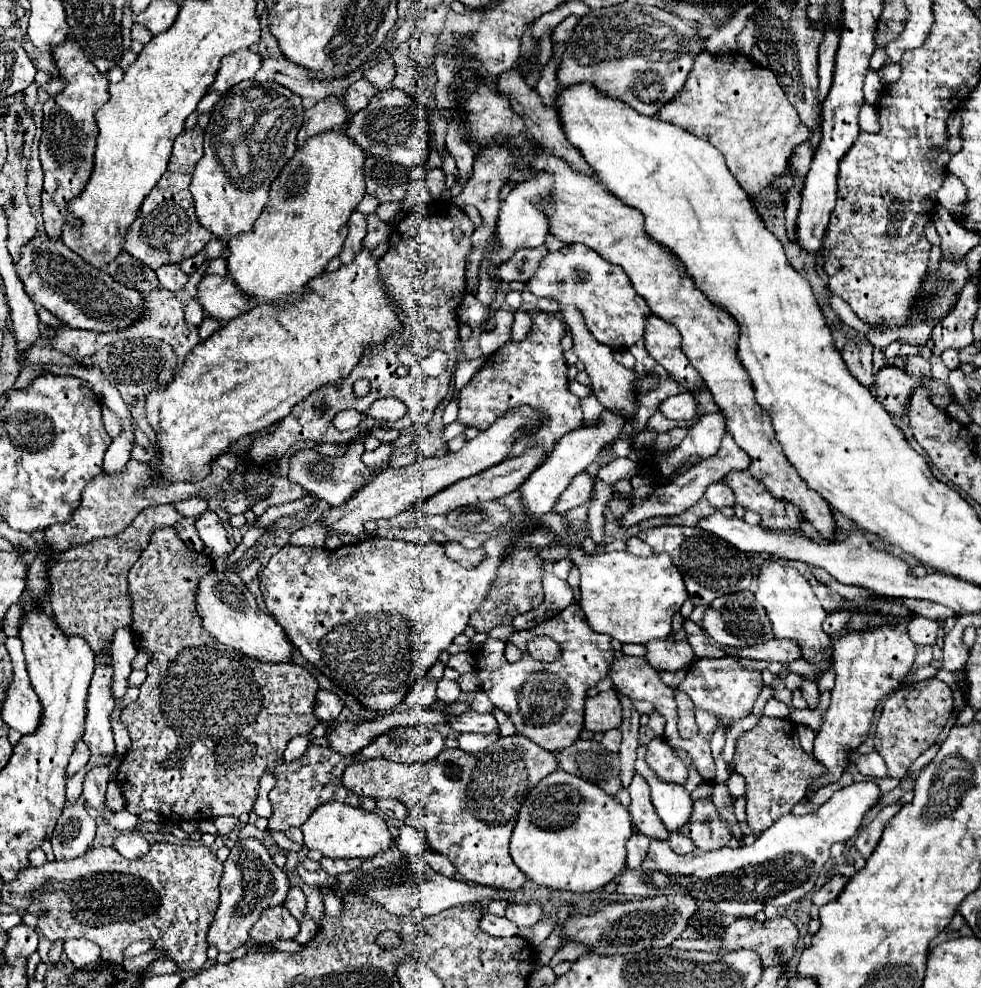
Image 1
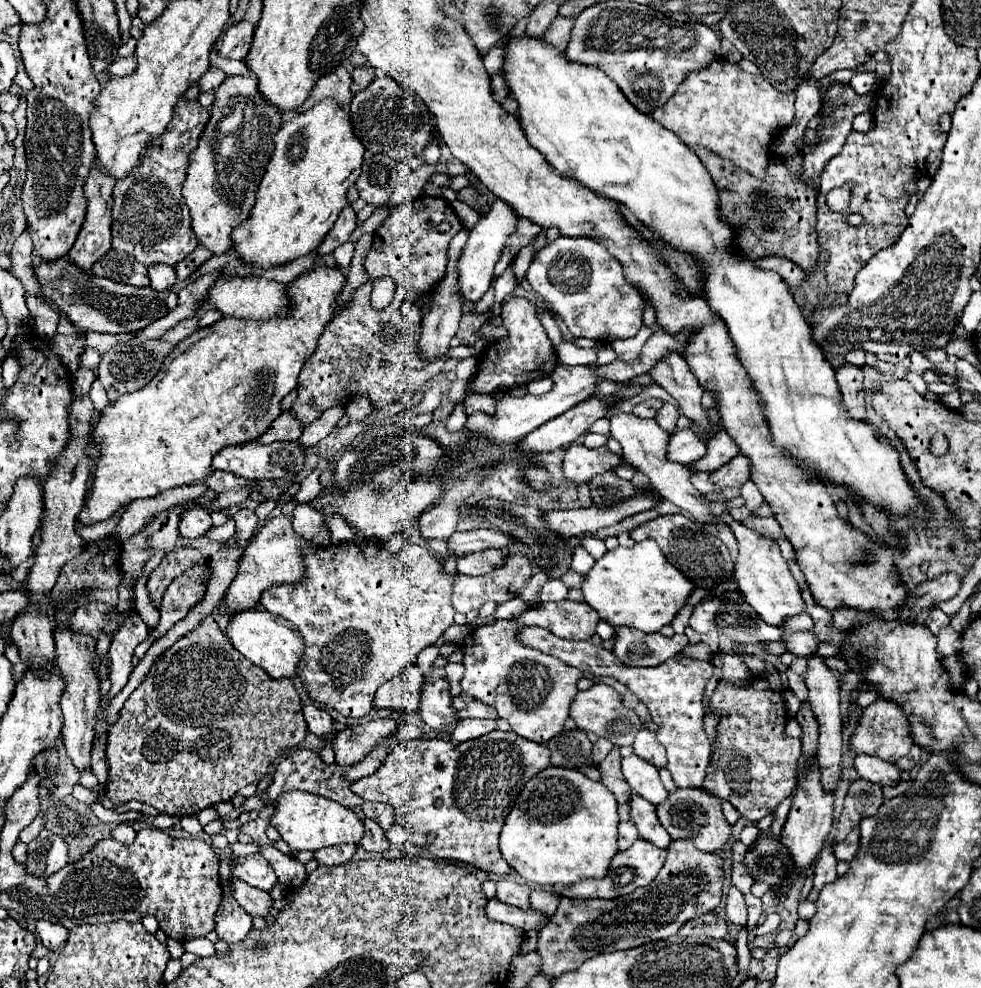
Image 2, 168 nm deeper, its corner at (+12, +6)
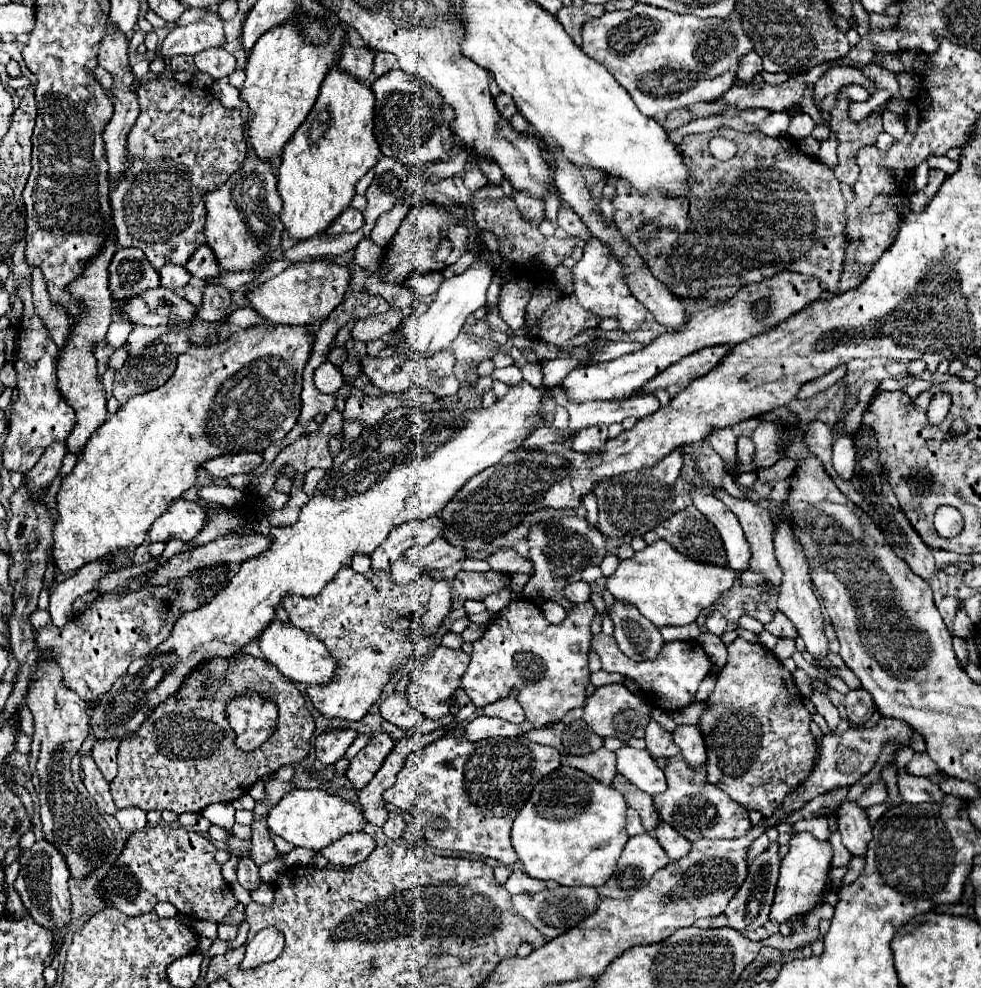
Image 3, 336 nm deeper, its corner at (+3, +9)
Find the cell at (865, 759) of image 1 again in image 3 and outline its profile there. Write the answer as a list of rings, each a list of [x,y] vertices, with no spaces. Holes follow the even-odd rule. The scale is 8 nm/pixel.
[[[897,767],[897,787],[901,797],[907,803],[925,803],[925,801],[941,801],[941,789],[931,783],[927,777],[911,775],[905,767]]]

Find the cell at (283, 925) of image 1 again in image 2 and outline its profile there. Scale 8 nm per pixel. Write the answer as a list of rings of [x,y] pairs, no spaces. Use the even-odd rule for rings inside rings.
[[[232,878],[234,886],[234,898],[236,902],[250,914],[250,916],[268,916],[268,910],[272,906],[272,898],[268,892],[254,888],[250,884],[244,884],[244,880]]]

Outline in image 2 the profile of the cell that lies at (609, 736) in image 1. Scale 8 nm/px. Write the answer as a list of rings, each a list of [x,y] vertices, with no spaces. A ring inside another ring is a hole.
[[[600,738],[600,740],[594,744],[594,748],[592,748],[592,764],[598,766],[598,764],[608,756],[608,752],[610,752],[612,748],[614,748],[614,746],[612,746],[610,740]]]

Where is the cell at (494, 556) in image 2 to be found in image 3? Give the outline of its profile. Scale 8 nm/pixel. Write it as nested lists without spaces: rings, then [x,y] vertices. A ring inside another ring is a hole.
[[[511,547],[495,549],[491,555],[485,557],[485,563],[489,563],[493,571],[501,571],[501,573],[527,573],[527,575],[533,573],[531,561],[521,557]]]

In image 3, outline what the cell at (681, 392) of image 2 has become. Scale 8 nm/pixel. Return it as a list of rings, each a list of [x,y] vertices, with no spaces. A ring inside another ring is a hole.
[[[719,427],[719,429],[713,429],[709,433],[709,443],[711,447],[723,457],[725,463],[735,463],[735,455],[737,455],[737,449],[735,449],[735,443],[737,443],[737,437],[733,433],[731,427]]]

